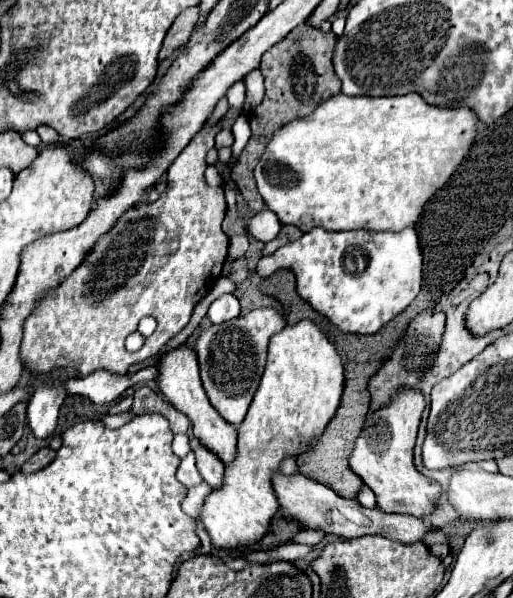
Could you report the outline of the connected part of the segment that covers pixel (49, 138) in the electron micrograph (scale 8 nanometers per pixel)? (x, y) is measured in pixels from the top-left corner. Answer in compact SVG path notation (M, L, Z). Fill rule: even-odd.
M39 126L39 128L37 128L37 134L41 136L43 146L51 146L51 144L55 144L55 142L65 142L63 136L59 136L51 126Z

